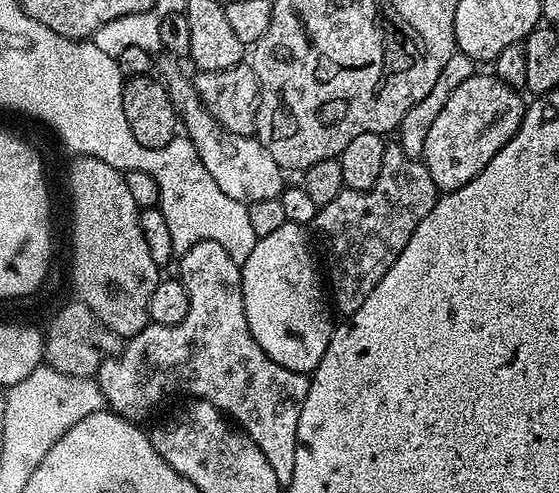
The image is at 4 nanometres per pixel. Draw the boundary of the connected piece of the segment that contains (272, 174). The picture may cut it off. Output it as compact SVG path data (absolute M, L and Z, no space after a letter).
M172 75L166 79L168 95L177 112L182 116L182 127L186 137L198 149L198 157L202 165L206 165L206 173L214 177L218 189L226 193L226 197L234 197L234 201L250 204L254 201L279 199L281 191L286 186L286 172L283 167L266 153L259 139L250 135L230 133L221 127L215 117L204 108L191 78L184 75Z

